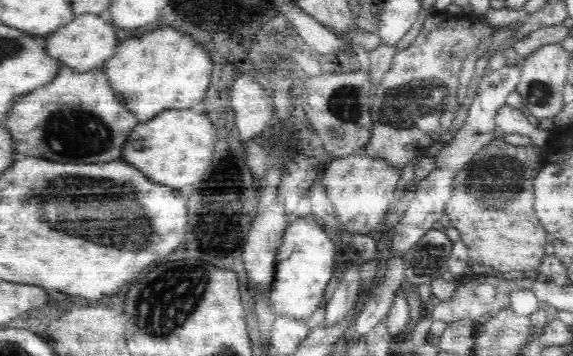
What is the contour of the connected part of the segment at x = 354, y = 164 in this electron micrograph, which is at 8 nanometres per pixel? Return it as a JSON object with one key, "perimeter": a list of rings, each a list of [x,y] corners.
{"perimeter":[[[366,153],[335,157],[320,175],[321,184],[335,208],[339,226],[344,232],[366,235],[372,232],[390,210],[394,189],[400,178],[400,168],[394,168],[385,160],[372,158]]]}

